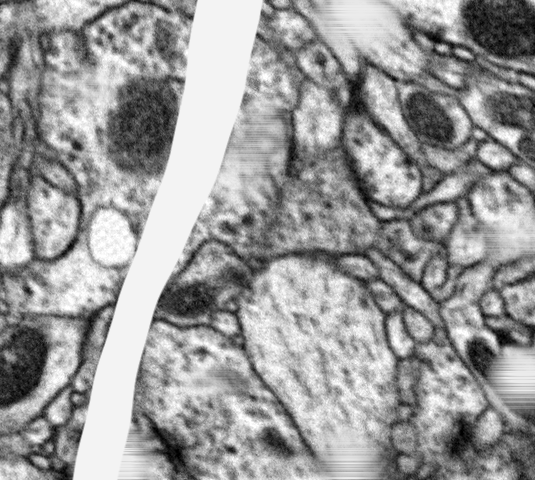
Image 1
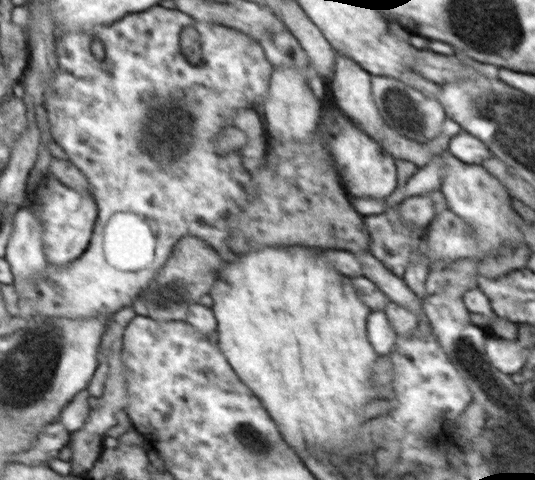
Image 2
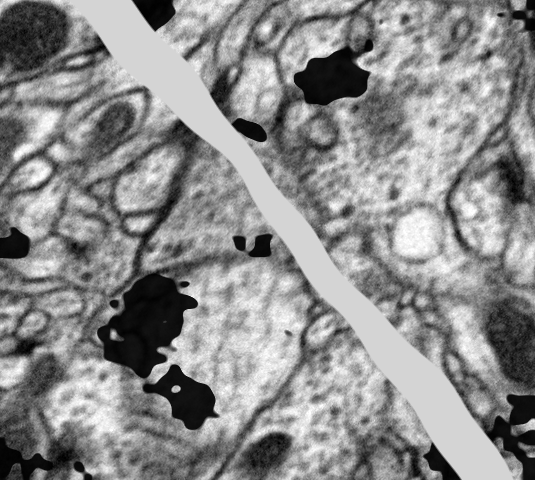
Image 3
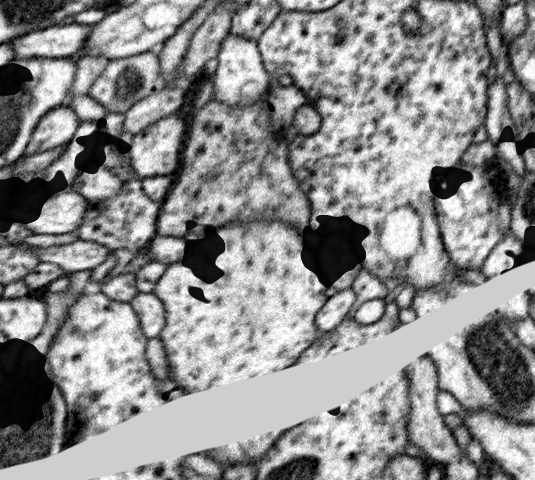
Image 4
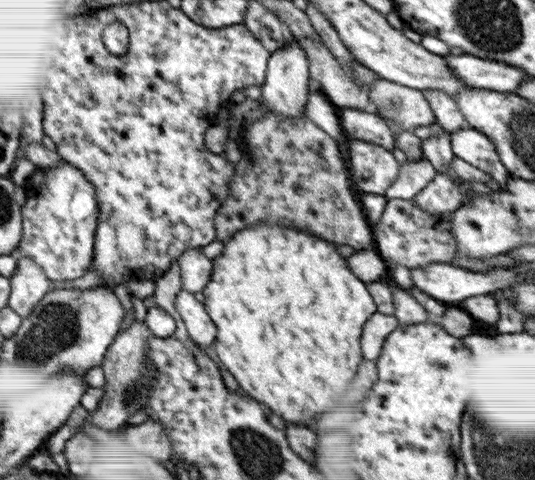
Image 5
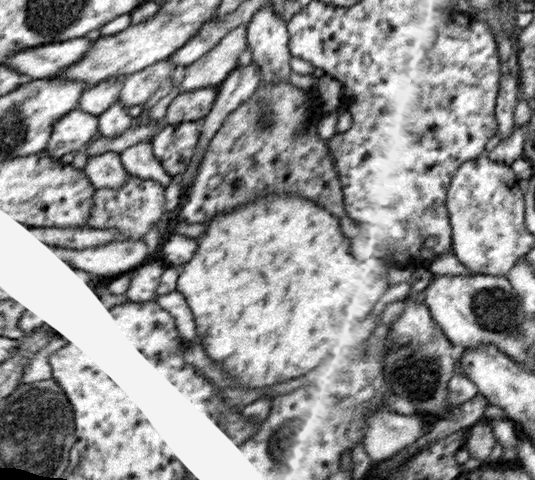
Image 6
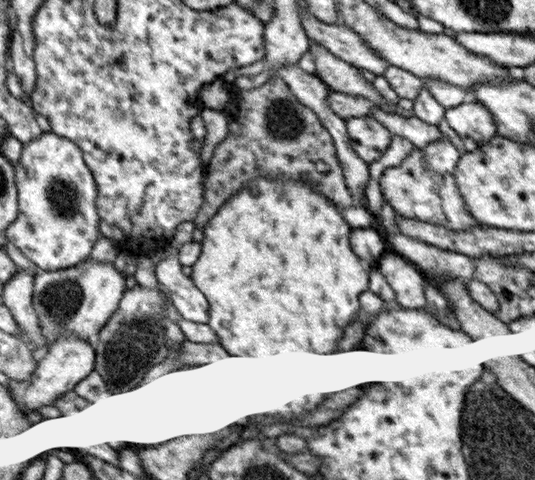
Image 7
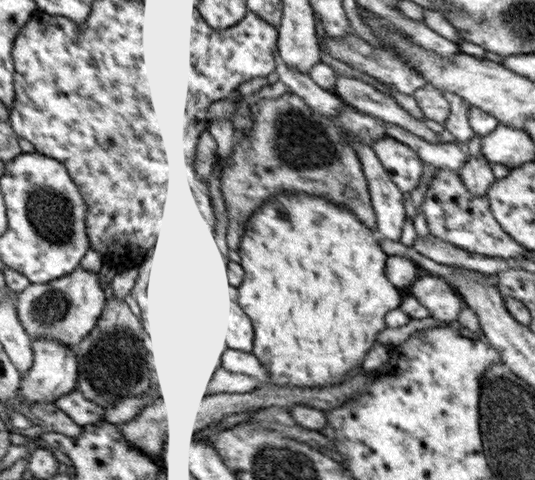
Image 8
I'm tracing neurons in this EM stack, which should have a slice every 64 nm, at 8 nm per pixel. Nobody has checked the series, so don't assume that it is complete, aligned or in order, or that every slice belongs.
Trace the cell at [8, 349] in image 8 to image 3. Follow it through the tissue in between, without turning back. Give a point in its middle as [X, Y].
[519, 259]

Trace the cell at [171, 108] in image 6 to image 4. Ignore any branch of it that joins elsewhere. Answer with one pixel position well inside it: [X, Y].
[164, 103]

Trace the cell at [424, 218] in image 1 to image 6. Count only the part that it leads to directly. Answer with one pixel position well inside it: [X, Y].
[106, 171]

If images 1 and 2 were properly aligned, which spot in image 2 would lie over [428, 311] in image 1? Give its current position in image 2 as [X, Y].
[412, 307]

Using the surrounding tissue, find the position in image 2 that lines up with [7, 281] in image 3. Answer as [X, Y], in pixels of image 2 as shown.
[500, 260]

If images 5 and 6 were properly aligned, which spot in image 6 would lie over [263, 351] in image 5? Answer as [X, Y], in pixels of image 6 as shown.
[289, 330]

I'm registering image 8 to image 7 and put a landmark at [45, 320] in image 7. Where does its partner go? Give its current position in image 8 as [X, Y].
[29, 333]

